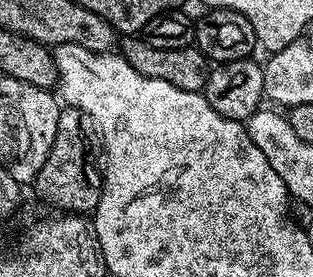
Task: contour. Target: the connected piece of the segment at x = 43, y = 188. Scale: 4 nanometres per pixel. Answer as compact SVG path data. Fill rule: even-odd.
M64 107L59 113L57 122L57 134L53 146L49 150L49 158L45 158L45 166L35 175L33 189L43 200L56 204L56 209L67 214L91 214L94 213L99 195L103 189L103 178L100 165L95 165L95 152L97 156L97 133L95 122L81 110Z

